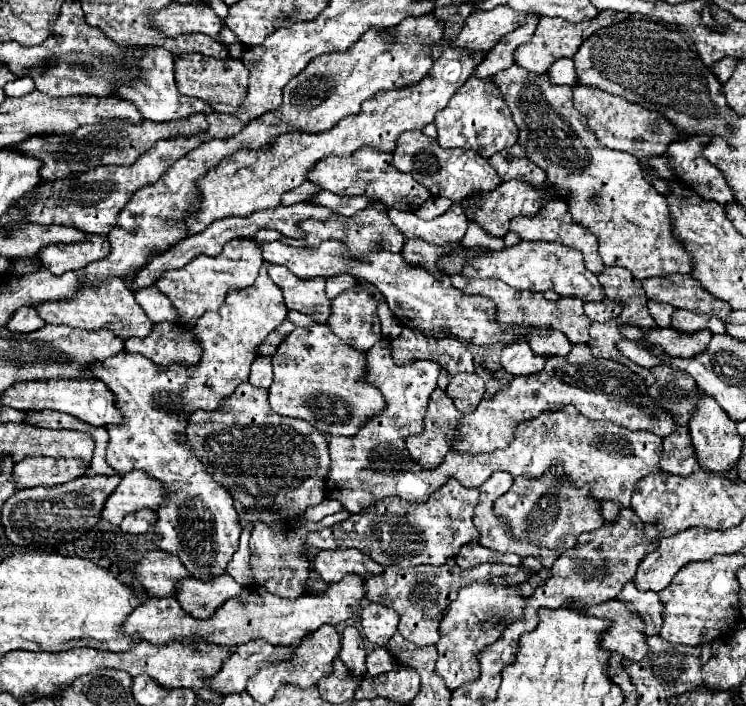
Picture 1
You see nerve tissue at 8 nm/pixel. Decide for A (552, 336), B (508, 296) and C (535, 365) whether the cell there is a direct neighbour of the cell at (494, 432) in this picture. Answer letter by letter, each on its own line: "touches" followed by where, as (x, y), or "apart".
A: touches (561, 355)
B: touches (579, 343)
C: touches (535, 373)

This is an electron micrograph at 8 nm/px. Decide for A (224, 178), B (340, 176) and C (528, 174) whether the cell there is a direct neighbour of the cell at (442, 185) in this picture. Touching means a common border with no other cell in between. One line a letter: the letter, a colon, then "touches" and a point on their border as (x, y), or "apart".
A: touches (400, 135)
B: touches (410, 175)
C: touches (496, 170)

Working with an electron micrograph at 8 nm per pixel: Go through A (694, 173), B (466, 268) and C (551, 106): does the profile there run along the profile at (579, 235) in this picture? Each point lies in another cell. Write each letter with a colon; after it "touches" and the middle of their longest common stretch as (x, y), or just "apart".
A: apart
B: touches (566, 245)
C: touches (589, 232)

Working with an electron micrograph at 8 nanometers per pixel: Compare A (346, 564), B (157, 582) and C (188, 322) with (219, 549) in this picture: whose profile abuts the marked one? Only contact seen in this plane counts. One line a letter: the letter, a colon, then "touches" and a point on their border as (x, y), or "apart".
A: apart
B: touches (177, 558)
C: touches (226, 296)

